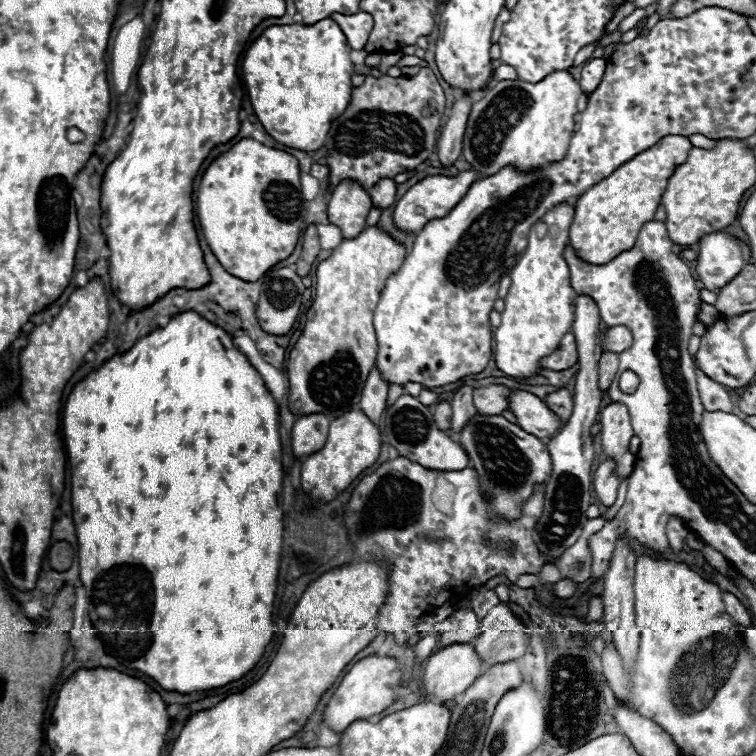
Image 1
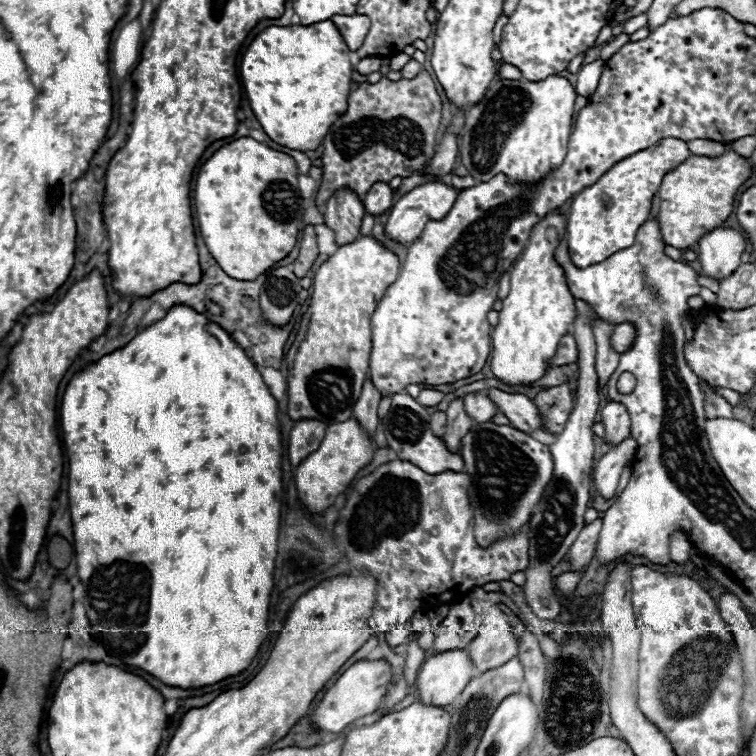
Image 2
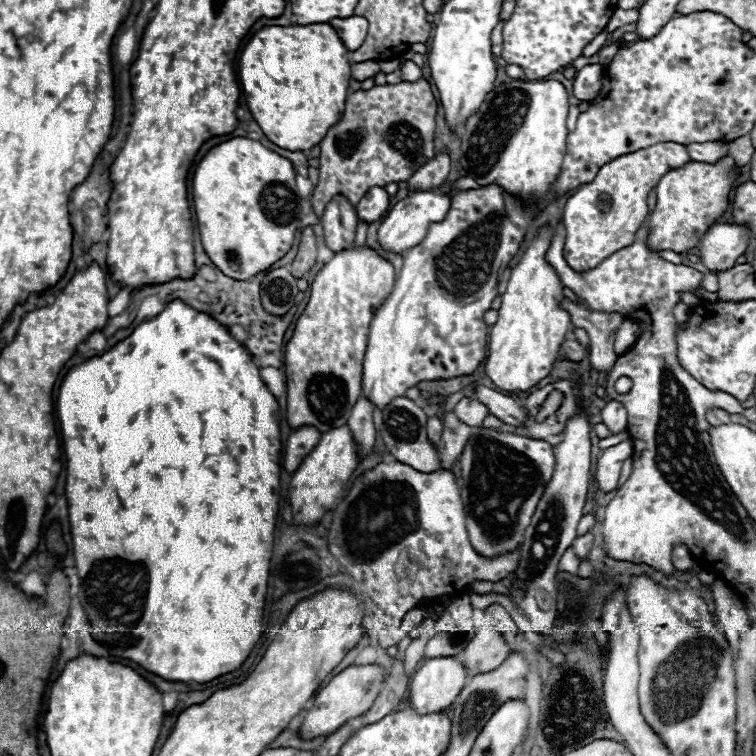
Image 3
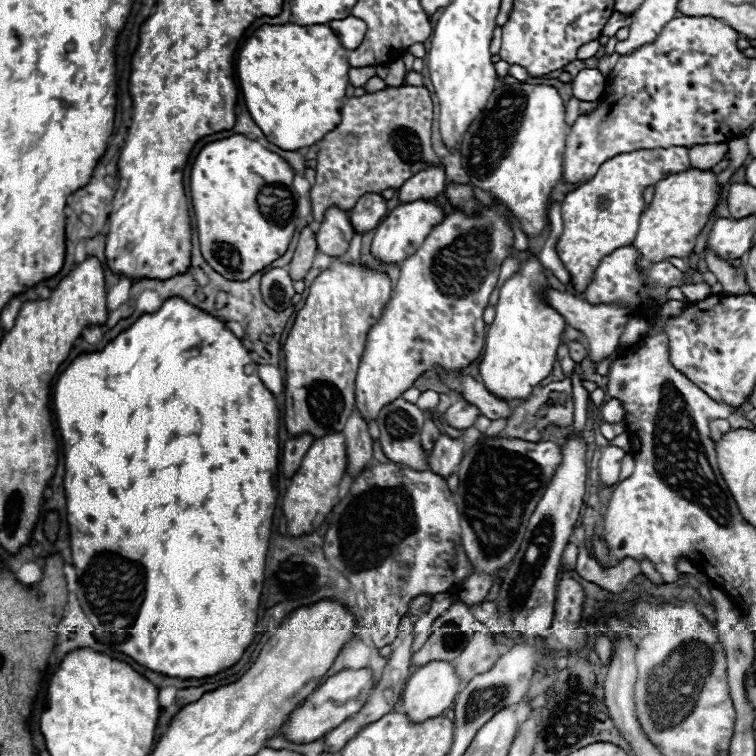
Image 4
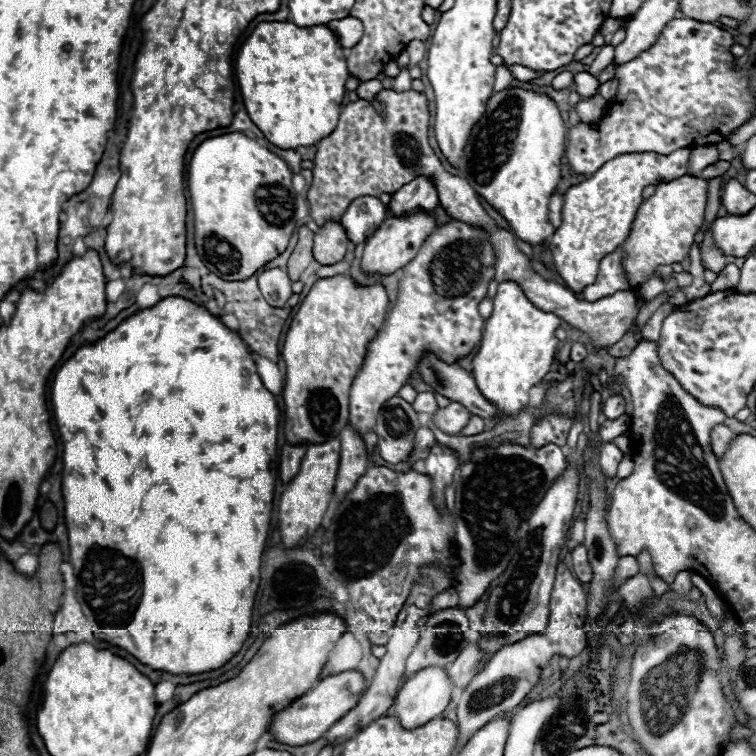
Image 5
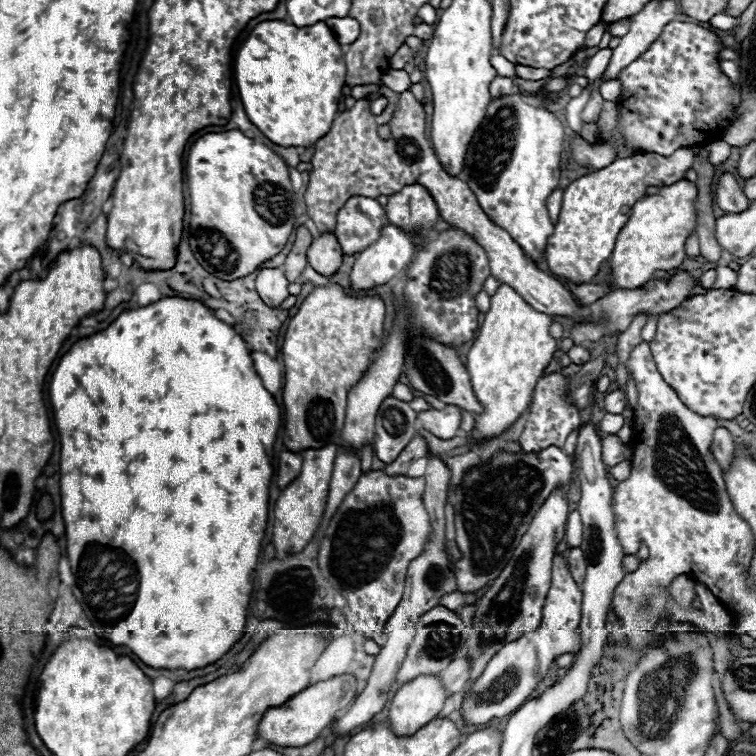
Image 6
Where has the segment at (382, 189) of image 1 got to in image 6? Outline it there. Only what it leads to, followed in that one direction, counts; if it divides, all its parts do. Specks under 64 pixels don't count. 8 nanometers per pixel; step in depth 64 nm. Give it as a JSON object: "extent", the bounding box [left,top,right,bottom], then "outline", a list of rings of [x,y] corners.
{"extent":[334,196,384,256],"outline":[[[352,196],[336,214],[334,234],[344,256],[360,254],[380,238],[384,208],[364,196]]]}

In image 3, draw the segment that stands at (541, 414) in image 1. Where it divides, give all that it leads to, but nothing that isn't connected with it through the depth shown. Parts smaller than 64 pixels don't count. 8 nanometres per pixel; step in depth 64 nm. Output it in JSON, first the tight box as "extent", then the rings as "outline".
{"extent":[474,384,526,426],"outline":[[[476,384],[474,398],[478,402],[482,402],[492,416],[496,416],[498,420],[502,420],[506,424],[520,426],[526,420],[526,412],[510,396],[504,396],[500,392],[496,392],[496,390],[490,390],[490,388],[482,386],[482,384]]]}

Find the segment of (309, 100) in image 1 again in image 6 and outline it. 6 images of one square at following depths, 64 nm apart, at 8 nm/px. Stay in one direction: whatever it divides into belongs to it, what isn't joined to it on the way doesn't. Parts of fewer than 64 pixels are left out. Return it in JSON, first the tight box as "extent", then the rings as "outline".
{"extent":[232,20,346,148],"outline":[[[286,20],[260,22],[252,28],[250,36],[240,46],[232,68],[248,120],[274,144],[306,148],[312,146],[320,134],[326,134],[328,126],[332,126],[332,118],[336,116],[338,104],[342,100],[346,66],[344,52],[326,22],[316,22],[302,28]]]}

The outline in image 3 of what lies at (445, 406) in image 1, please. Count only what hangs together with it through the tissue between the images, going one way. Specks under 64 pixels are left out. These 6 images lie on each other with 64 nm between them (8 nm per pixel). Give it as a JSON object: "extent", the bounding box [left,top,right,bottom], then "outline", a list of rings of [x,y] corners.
{"extent":[426,416,444,444],"outline":[[[436,416],[434,418],[428,418],[428,422],[426,422],[426,434],[428,434],[428,440],[432,444],[438,444],[442,432],[444,432],[444,426],[442,426],[440,418],[436,418]]]}

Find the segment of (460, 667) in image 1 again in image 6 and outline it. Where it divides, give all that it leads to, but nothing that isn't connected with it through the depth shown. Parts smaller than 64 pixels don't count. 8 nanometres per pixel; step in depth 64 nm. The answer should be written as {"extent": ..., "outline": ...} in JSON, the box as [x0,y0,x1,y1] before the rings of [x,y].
{"extent":[388,676,448,736],"outline":[[[420,676],[400,686],[388,706],[388,724],[396,736],[408,736],[438,716],[448,694],[436,676]]]}

